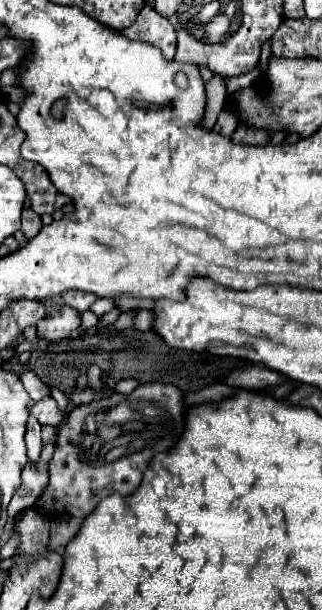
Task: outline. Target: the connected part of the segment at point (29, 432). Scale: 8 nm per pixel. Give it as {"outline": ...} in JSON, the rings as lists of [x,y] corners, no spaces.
{"outline":[[[28,416],[26,422],[26,448],[28,448],[28,458],[38,460],[42,452],[42,436],[40,436],[40,424],[34,416]]]}

